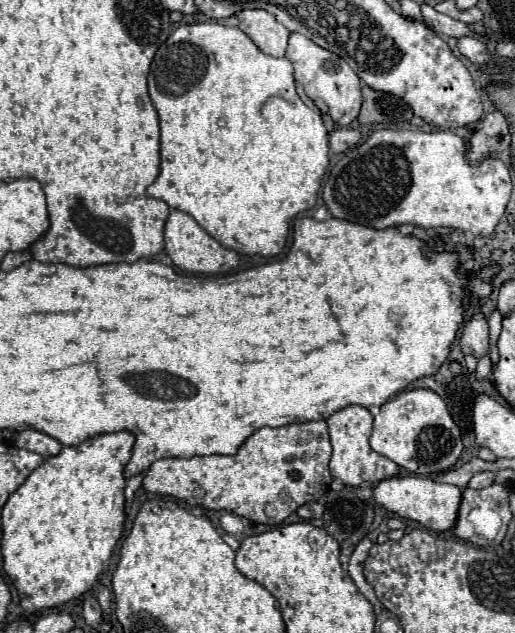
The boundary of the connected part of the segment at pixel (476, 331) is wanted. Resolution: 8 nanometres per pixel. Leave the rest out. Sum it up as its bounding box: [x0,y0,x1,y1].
[460,312,490,358]

